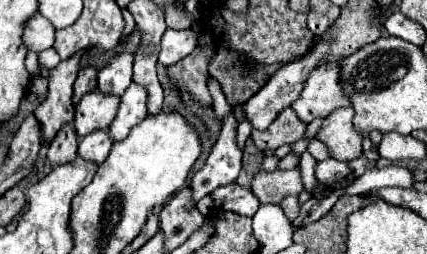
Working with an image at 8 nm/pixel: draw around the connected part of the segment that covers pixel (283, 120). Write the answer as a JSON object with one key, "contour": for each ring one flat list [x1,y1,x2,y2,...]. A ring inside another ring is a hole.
{"contour":[[285,108,279,112,279,116,273,120,273,124,265,130,265,132,251,132,251,138,257,146,257,150,261,152,269,152,269,150,277,150,283,144,293,144,297,142,303,132,305,132,305,124,301,124,301,120,297,120,297,116,293,116,291,108]]}

